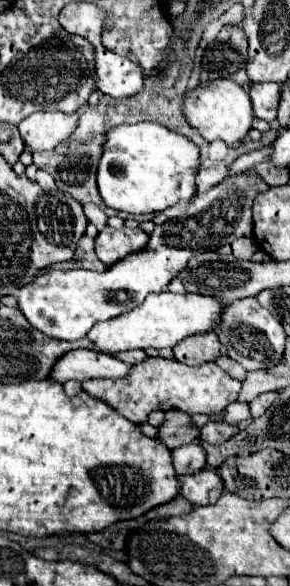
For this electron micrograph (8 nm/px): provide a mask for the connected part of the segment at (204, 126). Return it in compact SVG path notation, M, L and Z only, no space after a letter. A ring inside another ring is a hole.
M215 80L209 84L199 84L193 92L189 92L183 100L183 112L191 126L199 130L199 134L207 140L223 140L227 146L243 142L243 138L253 128L253 106L249 94L231 80Z

